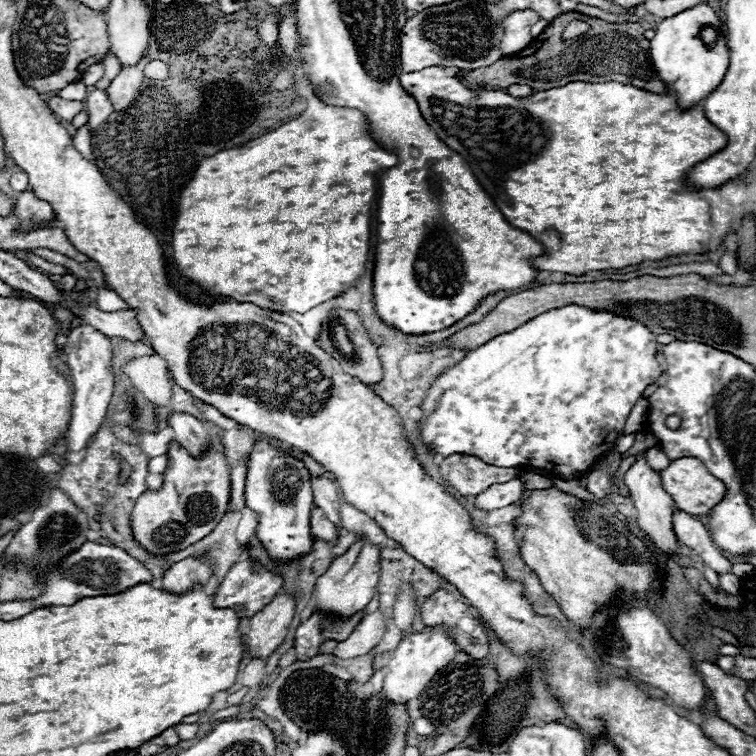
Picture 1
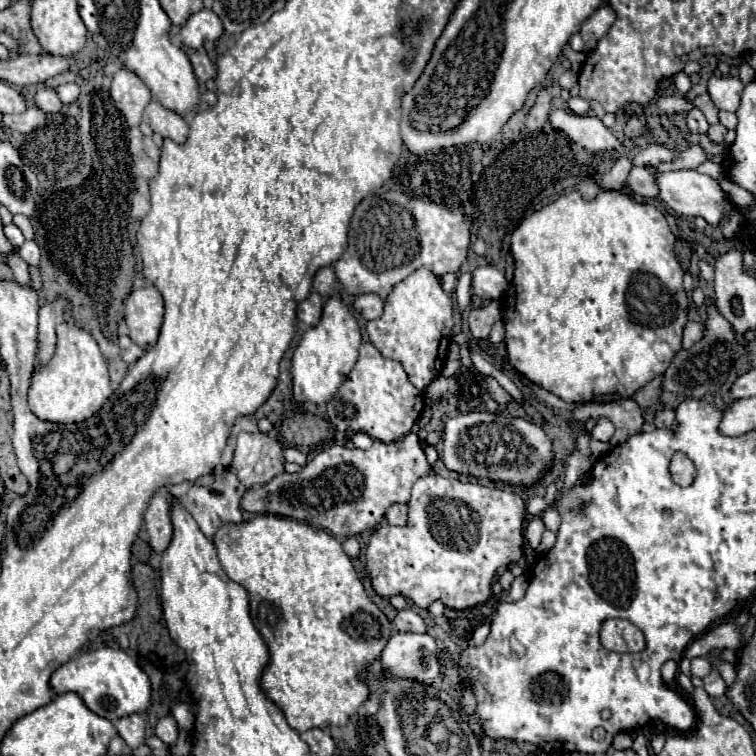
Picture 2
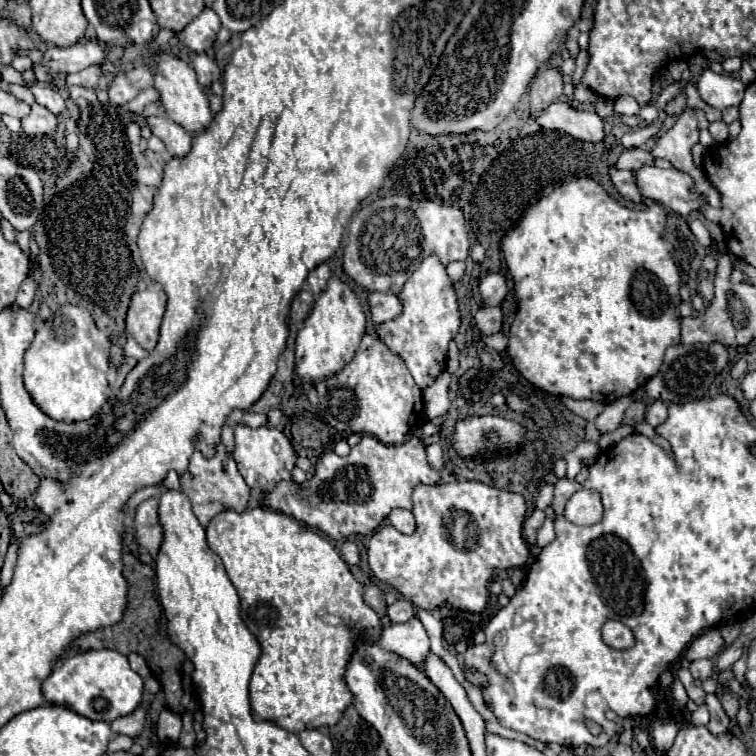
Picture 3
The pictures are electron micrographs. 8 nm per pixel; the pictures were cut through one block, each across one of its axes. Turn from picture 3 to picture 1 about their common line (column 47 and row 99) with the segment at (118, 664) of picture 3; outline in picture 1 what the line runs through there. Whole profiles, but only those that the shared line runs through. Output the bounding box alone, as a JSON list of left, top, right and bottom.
[650,4,728,108]

